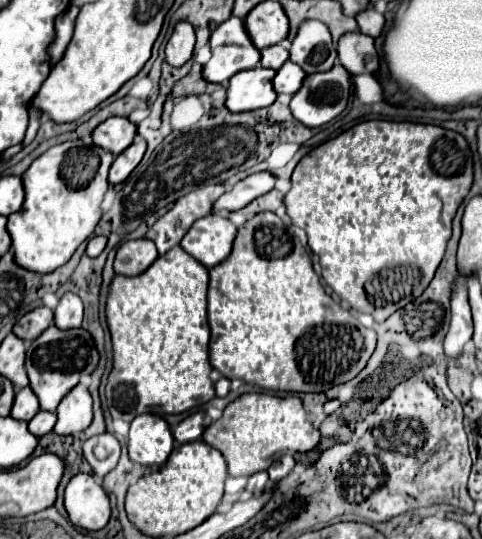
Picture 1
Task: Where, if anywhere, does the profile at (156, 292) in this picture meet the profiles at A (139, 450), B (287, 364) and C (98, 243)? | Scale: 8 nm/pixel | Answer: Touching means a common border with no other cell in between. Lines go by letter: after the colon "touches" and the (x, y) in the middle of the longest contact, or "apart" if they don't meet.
A: touches (150, 413)
B: touches (207, 319)
C: apart

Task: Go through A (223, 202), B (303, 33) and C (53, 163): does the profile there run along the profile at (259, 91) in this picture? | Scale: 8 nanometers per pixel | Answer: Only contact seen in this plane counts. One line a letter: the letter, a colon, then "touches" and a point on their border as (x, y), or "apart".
A: apart
B: apart
C: apart

